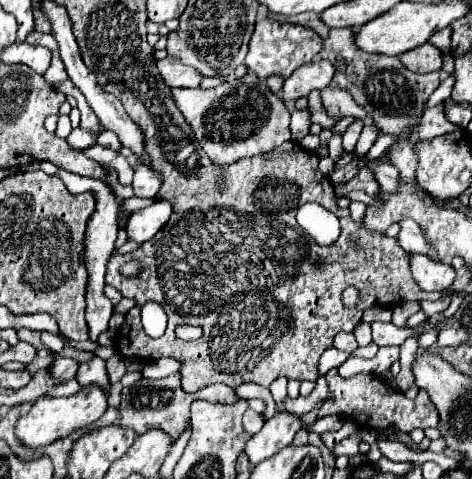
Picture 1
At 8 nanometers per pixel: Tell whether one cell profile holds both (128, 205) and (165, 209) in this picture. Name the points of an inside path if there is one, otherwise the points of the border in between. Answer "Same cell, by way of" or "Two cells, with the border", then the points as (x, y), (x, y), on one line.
Two cells, with the border (125, 228), (126, 218), (128, 218), (128, 216), (131, 216), (135, 211), (138, 211), (139, 209), (144, 209), (145, 207), (152, 205), (156, 200)

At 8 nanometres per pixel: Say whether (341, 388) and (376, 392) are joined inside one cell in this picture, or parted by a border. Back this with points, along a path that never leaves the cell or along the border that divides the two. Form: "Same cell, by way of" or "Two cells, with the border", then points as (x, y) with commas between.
Same cell, by way of (358, 390)

